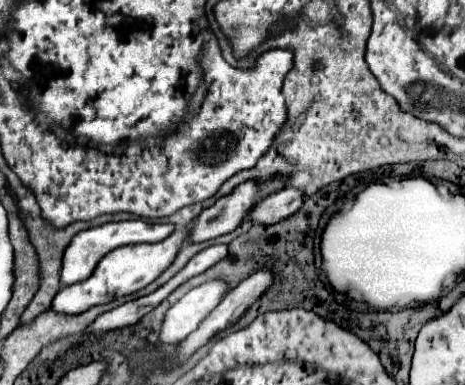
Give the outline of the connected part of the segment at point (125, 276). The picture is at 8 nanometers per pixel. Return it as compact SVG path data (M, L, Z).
M191 225L175 229L165 241L159 243L145 243L145 245L127 245L127 247L119 247L111 253L107 253L99 265L95 267L95 271L91 273L89 279L73 283L63 287L57 297L53 299L51 309L57 313L67 313L67 315L77 315L87 311L93 305L101 305L101 303L111 303L117 297L125 297L131 293L137 293L139 289L143 289L145 285L149 285L151 281L155 281L177 257L177 253L181 251L181 247L187 241L187 235L191 231Z

